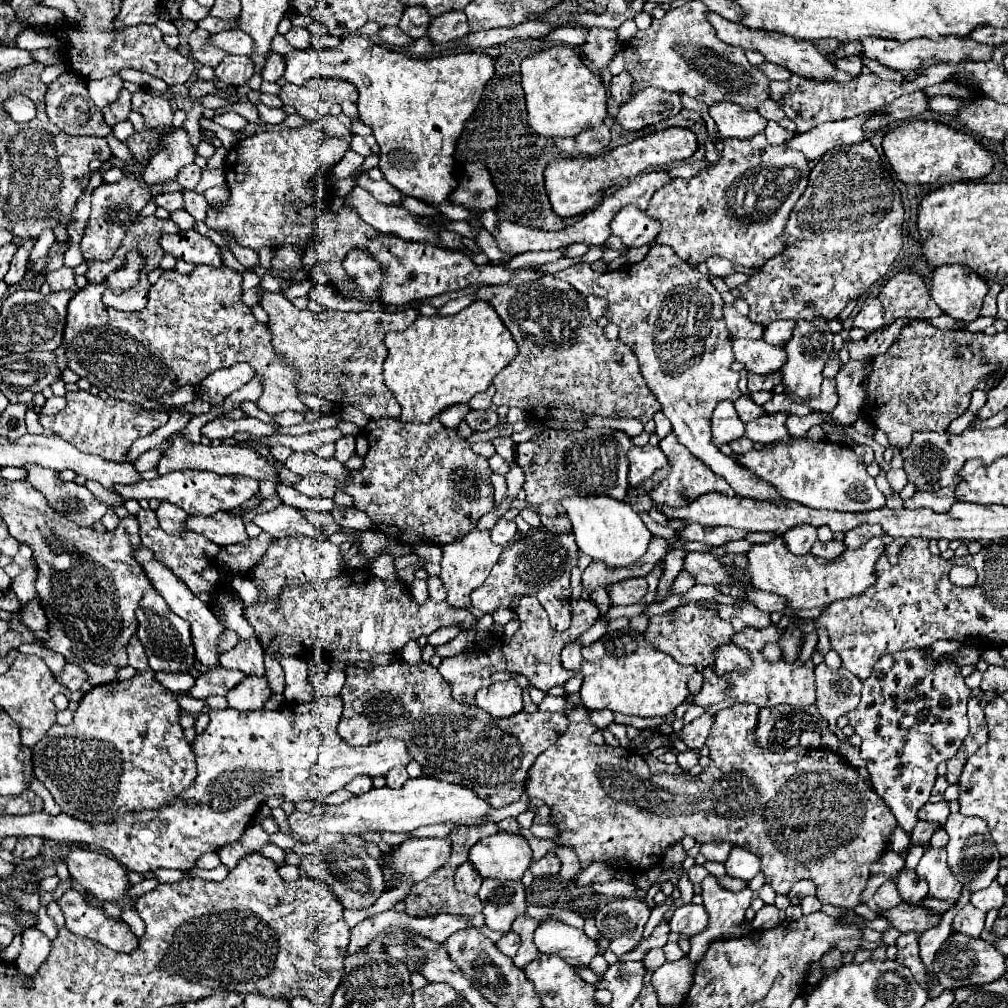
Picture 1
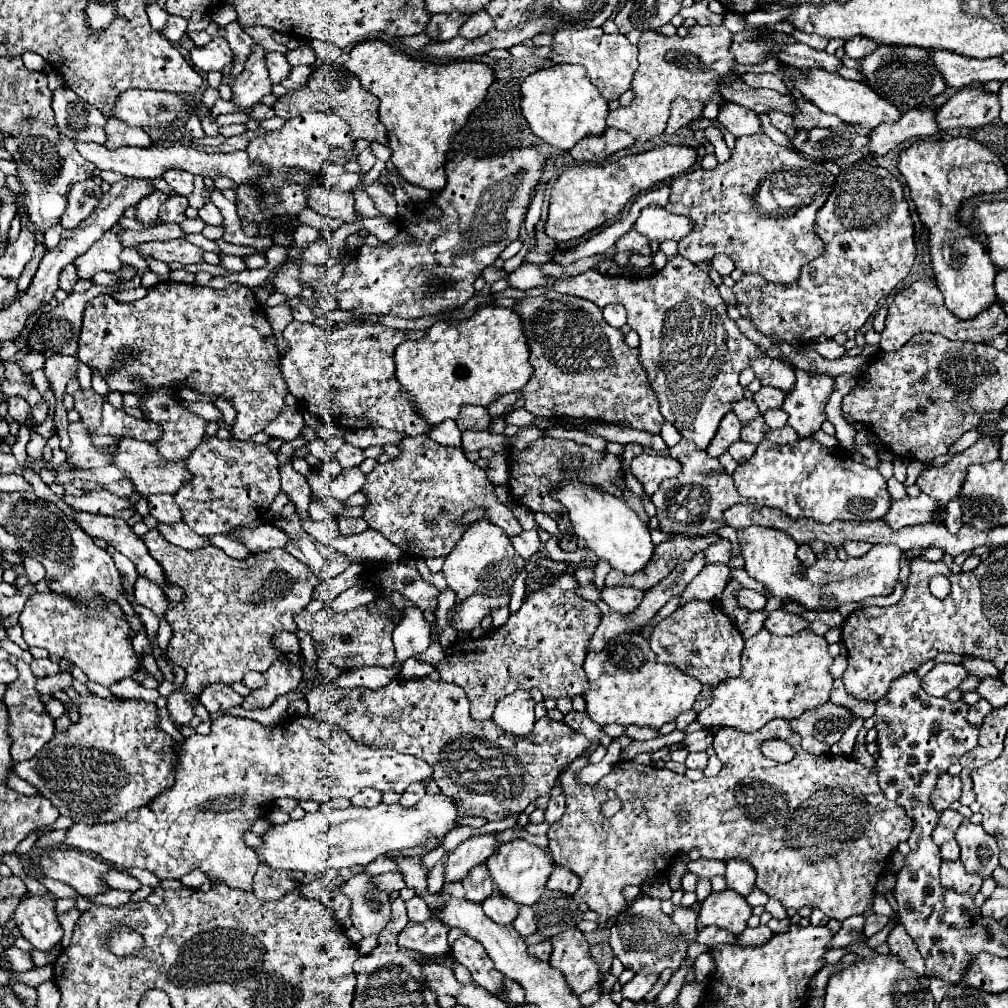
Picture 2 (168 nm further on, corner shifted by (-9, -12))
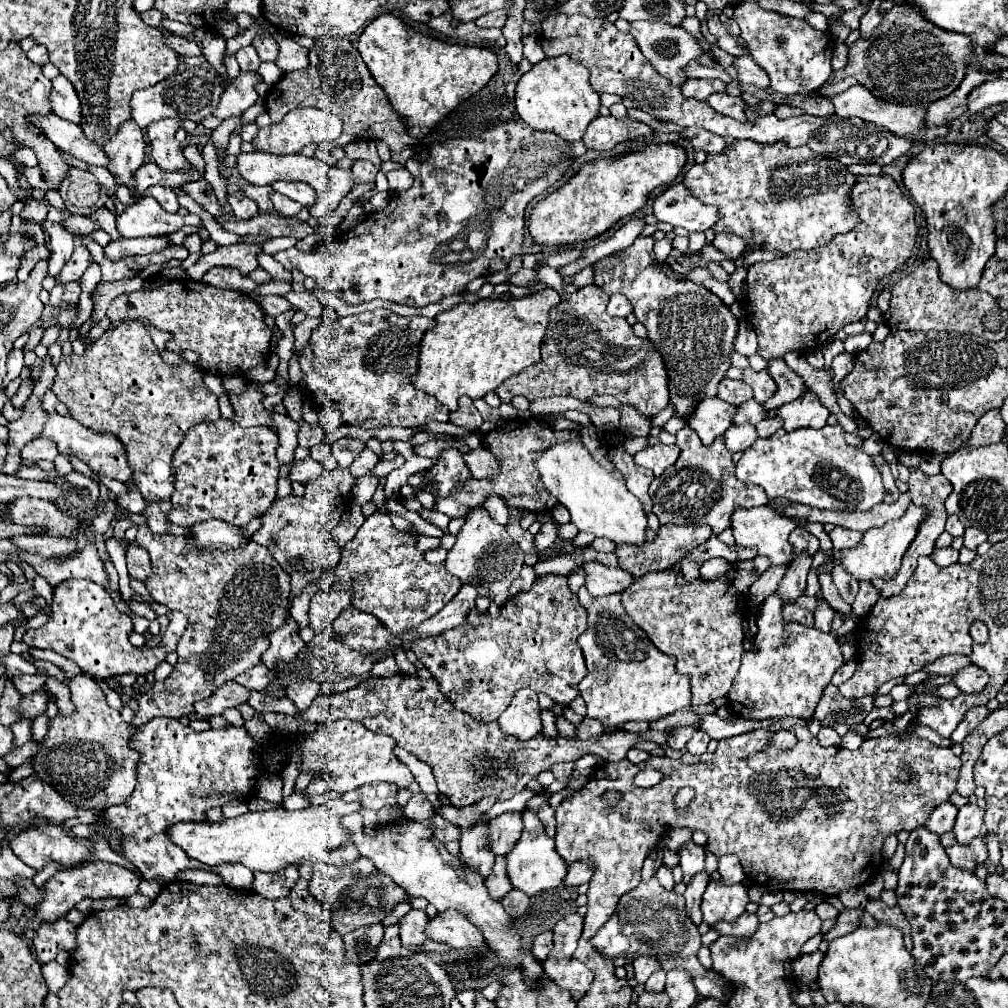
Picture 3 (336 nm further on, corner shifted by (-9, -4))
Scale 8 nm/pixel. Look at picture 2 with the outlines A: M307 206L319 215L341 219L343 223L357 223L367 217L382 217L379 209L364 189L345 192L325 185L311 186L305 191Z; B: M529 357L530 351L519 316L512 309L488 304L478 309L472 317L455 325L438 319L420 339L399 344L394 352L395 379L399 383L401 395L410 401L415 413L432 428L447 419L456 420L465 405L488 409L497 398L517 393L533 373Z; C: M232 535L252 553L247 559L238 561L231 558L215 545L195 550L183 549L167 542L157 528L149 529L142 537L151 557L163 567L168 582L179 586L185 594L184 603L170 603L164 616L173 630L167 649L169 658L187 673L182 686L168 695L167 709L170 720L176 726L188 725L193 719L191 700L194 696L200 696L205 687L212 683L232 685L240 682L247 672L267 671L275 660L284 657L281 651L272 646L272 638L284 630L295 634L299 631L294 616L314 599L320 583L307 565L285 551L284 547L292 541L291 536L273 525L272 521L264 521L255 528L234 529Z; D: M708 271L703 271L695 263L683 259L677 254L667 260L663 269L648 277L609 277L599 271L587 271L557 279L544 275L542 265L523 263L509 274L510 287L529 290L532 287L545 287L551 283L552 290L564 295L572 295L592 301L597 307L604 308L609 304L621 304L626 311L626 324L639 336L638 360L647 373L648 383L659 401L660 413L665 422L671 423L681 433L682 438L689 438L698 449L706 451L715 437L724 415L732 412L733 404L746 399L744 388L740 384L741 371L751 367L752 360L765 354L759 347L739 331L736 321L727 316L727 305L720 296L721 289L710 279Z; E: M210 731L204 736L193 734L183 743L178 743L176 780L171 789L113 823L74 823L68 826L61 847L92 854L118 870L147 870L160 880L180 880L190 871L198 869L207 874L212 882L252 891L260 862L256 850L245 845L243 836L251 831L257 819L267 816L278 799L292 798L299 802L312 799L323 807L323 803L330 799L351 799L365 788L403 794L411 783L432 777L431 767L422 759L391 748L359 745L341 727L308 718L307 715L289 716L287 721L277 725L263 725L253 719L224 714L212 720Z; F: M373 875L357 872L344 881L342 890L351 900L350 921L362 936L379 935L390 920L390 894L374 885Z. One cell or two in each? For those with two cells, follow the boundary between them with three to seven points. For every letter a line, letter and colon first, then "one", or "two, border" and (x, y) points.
A: two, border (352, 193), (354, 208), (363, 217)
B: one
C: two, border (283, 548), (270, 548), (252, 554)
D: one
E: one
F: one

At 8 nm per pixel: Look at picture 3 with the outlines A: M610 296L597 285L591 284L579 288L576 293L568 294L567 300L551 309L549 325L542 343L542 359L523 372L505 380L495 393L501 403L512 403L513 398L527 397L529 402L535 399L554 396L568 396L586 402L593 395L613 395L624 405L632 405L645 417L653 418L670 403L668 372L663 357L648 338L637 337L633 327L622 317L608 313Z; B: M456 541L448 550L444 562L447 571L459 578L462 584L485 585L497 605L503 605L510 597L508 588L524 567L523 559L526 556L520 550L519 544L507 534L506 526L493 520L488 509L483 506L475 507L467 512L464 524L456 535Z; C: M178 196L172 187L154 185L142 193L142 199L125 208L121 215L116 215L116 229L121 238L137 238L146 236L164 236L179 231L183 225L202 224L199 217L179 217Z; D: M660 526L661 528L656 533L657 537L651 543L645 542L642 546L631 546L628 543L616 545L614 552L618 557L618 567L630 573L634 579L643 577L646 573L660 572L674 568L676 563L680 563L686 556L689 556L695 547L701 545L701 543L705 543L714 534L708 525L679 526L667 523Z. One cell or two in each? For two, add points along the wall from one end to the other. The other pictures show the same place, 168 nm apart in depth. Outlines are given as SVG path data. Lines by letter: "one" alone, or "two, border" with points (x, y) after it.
A: one
B: one
C: two, border (142, 196), (151, 196), (165, 210), (176, 213)
D: one

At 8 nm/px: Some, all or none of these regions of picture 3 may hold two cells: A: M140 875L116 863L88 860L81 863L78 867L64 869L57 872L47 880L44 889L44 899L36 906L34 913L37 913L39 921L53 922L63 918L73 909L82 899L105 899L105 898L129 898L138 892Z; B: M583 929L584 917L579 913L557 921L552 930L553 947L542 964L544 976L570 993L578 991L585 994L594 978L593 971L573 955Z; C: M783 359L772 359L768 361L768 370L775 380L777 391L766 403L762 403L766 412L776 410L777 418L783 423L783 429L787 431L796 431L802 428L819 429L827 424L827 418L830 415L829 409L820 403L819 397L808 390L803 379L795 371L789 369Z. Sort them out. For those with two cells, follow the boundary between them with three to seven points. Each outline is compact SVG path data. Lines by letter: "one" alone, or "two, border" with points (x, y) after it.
A: one
B: one
C: two, border (808, 390), (793, 400), (785, 402), (776, 410)

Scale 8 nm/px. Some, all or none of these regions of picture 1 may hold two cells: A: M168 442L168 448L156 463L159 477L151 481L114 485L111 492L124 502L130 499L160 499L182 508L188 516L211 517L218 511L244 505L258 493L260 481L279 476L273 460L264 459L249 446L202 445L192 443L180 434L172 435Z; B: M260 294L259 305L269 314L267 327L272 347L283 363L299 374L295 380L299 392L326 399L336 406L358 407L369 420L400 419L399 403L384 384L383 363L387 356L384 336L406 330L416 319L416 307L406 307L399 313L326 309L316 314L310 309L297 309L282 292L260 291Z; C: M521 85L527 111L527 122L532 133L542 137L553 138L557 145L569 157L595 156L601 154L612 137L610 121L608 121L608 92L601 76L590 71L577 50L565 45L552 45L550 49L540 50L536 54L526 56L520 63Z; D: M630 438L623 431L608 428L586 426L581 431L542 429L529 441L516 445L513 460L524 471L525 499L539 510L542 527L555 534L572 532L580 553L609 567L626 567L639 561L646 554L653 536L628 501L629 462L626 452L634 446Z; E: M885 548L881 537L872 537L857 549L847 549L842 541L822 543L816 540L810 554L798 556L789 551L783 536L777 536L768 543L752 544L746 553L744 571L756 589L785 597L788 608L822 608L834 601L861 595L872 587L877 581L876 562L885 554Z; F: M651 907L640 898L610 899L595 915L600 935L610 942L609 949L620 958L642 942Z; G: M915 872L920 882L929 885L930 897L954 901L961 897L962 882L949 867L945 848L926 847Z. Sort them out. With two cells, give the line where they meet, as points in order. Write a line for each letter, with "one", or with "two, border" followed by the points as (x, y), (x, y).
A: two, border (159, 476), (177, 470), (197, 469), (218, 472), (220, 474), (246, 474), (259, 481)
B: one
C: two, border (607, 121), (605, 120), (596, 126), (588, 127), (573, 136), (555, 136), (553, 138)
D: two, border (627, 499), (619, 500), (607, 494), (566, 496), (560, 504), (567, 515), (571, 531)
E: two, border (846, 549), (832, 559), (810, 554)
F: one
G: one

